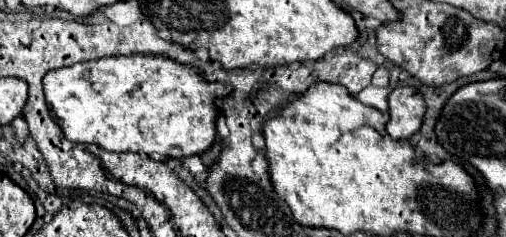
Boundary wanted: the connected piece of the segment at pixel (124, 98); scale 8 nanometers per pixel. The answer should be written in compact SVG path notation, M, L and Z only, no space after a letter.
M123 55L123 57L103 57L103 59L95 59L95 61L85 61L85 63L75 63L71 67L63 67L63 69L53 69L43 77L43 93L45 93L45 101L47 107L51 111L51 117L55 119L55 123L63 129L65 137L69 141L75 143L93 143L99 145L107 151L135 151L135 153L145 153L145 155L153 155L159 153L163 157L191 157L191 155L199 155L205 149L211 147L211 143L215 141L215 119L217 119L217 109L215 109L215 95L223 97L229 93L227 87L219 85L219 83L207 83L203 81L199 69L189 67L189 65L179 65L173 59L161 57L161 55Z

